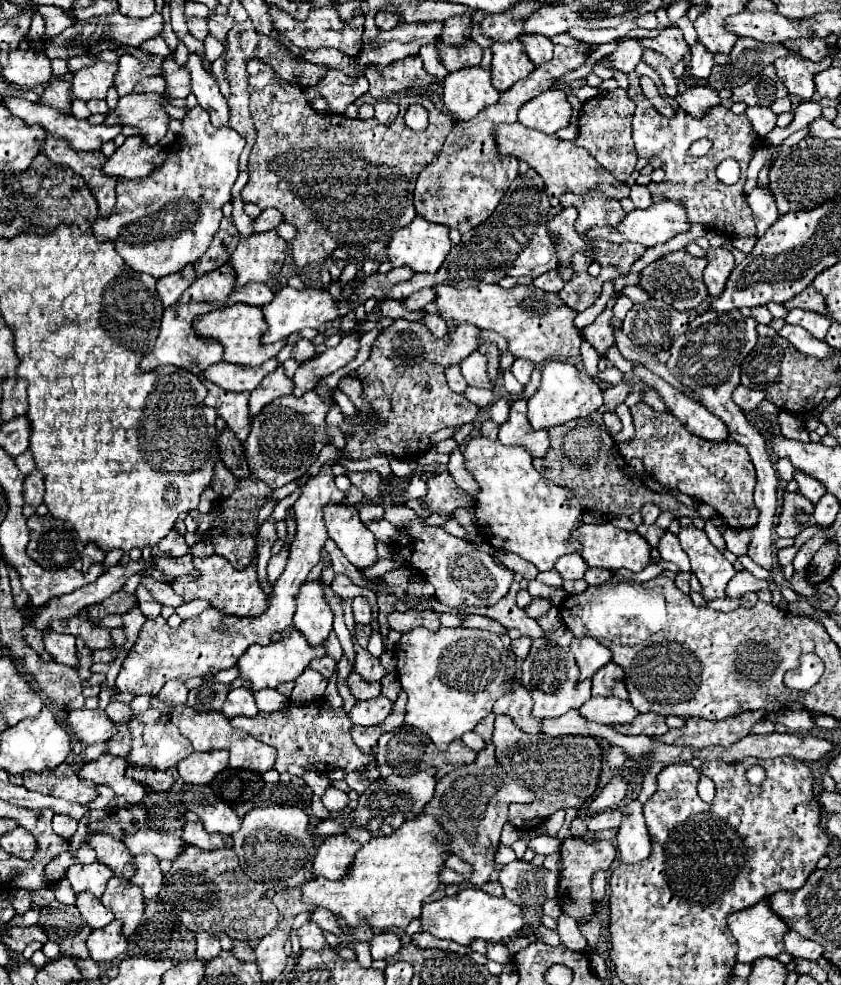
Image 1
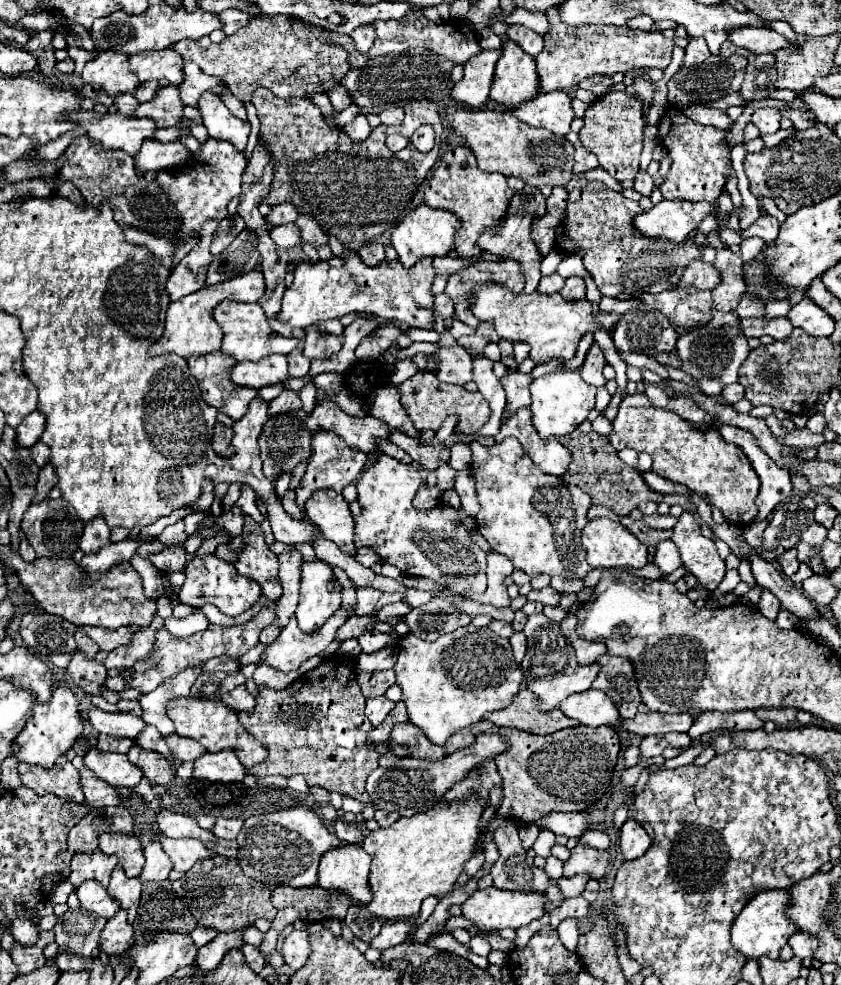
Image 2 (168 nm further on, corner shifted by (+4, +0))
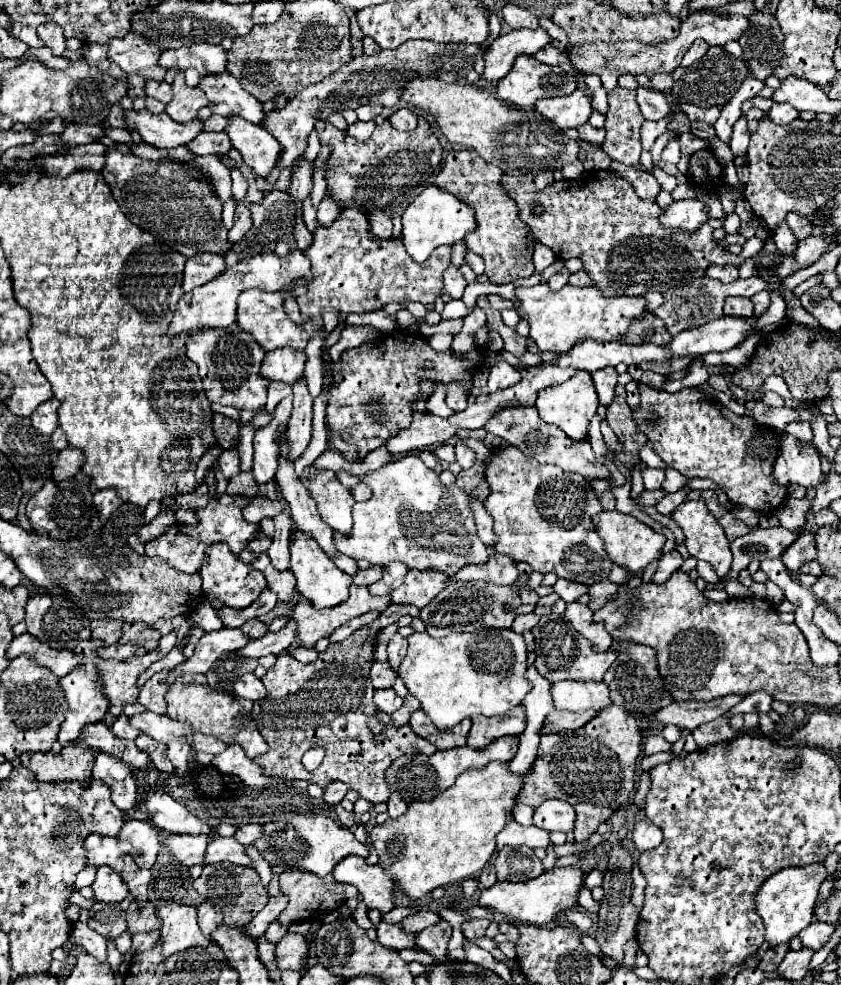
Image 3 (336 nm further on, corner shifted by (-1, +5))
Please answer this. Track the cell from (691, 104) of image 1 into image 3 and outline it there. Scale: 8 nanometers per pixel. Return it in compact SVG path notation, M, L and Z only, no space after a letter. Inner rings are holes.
M741 116L735 124L733 124L733 134L731 134L731 140L729 140L729 146L733 150L735 156L743 156L747 152L747 144L749 144L749 128L747 128L747 120L745 116Z

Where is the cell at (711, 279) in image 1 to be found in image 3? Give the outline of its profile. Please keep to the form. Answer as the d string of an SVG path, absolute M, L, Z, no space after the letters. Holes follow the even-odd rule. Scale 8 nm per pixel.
M741 296L725 298L725 314L731 314L731 316L753 316L753 304L751 304L749 298L741 298Z

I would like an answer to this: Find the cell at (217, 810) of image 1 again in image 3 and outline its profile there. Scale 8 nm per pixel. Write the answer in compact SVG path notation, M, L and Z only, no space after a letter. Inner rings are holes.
M257 824L239 826L235 832L235 840L239 840L241 844L253 844L257 838L261 838L261 826Z

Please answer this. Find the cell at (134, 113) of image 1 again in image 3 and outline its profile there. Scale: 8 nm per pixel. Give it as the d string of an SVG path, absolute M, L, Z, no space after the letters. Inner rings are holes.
M177 74L173 82L173 100L167 104L165 112L175 120L175 122L191 122L197 116L197 110L207 106L205 94L199 88L191 88L185 84L185 76Z

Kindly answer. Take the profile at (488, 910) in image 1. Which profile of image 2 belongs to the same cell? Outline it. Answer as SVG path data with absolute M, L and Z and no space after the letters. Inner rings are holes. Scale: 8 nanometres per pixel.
M488 887L484 891L474 891L470 895L470 899L462 905L462 915L470 921L476 923L476 927L484 933L492 933L492 931L500 931L504 927L510 929L518 929L524 927L528 923L532 923L534 919L540 919L546 913L546 895L540 891L532 891L532 893L518 893L518 891L502 891L498 887Z

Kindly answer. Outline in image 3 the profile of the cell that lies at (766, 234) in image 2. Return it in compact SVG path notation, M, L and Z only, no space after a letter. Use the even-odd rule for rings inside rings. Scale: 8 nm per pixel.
M785 222L777 226L777 230L773 234L773 242L775 242L777 250L783 254L795 252L795 248L797 248L797 236L791 232L791 228Z

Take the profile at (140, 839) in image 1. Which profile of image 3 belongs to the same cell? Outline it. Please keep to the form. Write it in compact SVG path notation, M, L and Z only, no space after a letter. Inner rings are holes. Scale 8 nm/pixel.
M215 836L205 852L205 862L233 862L241 866L251 866L251 860L245 856L243 844L239 844L235 838L221 838Z

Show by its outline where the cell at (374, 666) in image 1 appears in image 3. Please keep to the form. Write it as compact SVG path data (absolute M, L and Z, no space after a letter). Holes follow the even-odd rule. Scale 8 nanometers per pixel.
M395 634L395 636L389 640L389 644L387 644L387 654L389 654L387 662L389 662L389 666L391 666L393 670L399 668L401 660L405 658L405 652L407 652L407 638Z

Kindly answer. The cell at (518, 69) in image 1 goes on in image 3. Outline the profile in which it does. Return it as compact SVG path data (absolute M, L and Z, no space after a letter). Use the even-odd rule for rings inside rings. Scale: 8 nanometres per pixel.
M521 54L515 62L511 72L501 78L497 82L497 96L507 102L507 104L515 104L519 108L533 108L537 100L541 98L551 98L551 96L567 96L577 88L577 82L573 76L565 74L559 66L547 66L539 60L535 60L533 56L525 56Z

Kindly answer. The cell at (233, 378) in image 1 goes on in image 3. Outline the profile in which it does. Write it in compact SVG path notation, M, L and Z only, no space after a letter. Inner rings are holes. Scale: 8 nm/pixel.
M277 348L265 354L265 360L261 364L261 376L265 376L267 380L281 380L293 384L303 376L303 366L303 352L297 352L293 348Z

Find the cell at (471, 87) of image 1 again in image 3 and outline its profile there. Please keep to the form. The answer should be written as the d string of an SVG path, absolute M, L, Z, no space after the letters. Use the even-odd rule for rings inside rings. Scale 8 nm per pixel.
M543 28L537 30L513 30L507 32L503 36L499 36L497 40L493 40L493 44L487 48L485 52L485 72L481 74L481 80L487 82L499 82L509 70L513 60L525 52L525 54L535 54L537 50L541 50L545 44L549 44L551 38L547 36L547 32Z

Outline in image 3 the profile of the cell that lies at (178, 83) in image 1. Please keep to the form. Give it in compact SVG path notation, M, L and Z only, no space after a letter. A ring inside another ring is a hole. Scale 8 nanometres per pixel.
M229 72L203 76L199 88L205 92L213 114L227 116L229 112L237 112L241 118L253 124L259 124L263 120L261 102L255 100L247 90L243 90Z

